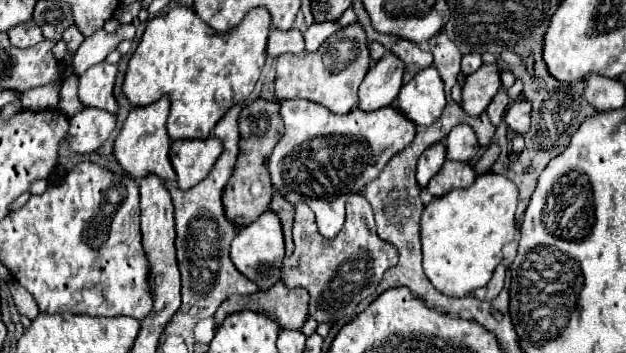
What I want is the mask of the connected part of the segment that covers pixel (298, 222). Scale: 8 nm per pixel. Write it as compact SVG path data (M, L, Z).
M351 194L347 198L347 220L335 238L321 236L317 230L317 224L315 224L313 210L303 202L297 204L295 218L293 218L293 242L295 242L295 252L291 256L285 256L285 260L283 260L283 280L281 282L287 288L305 288L309 292L309 318L313 318L315 322L333 324L335 320L355 316L357 304L363 298L367 298L369 294L373 294L377 284L381 282L383 274L397 264L397 248L377 236L371 204L361 194Z

